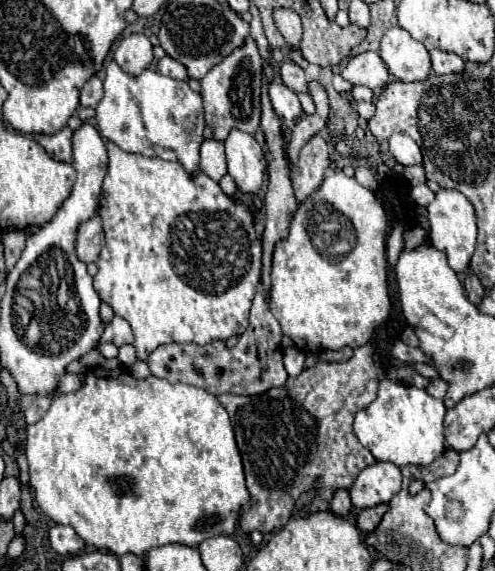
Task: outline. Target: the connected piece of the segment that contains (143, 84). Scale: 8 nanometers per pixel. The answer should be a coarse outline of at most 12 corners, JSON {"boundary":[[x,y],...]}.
{"boundary":[[106,66],[98,130],[126,152],[200,170],[202,96]]}

